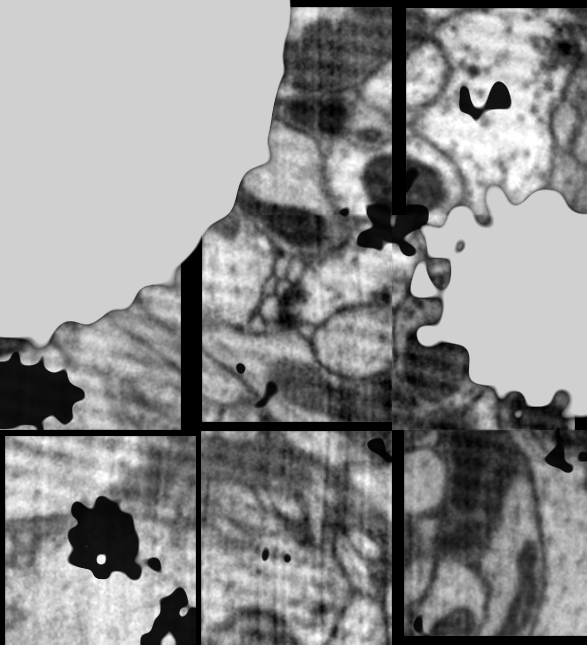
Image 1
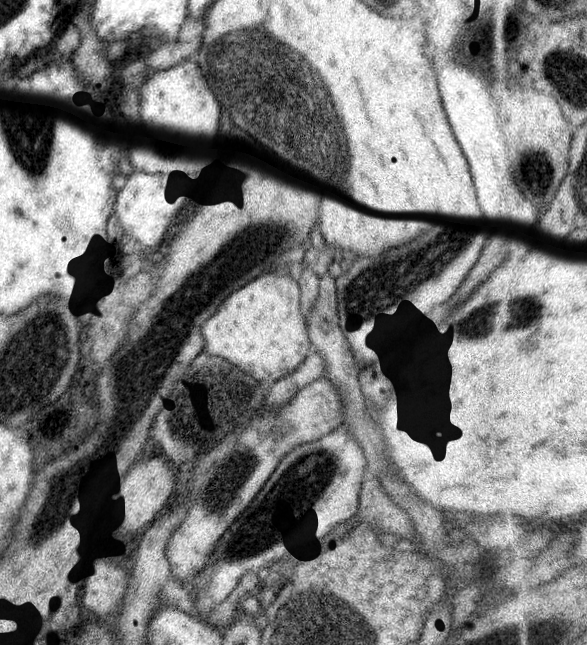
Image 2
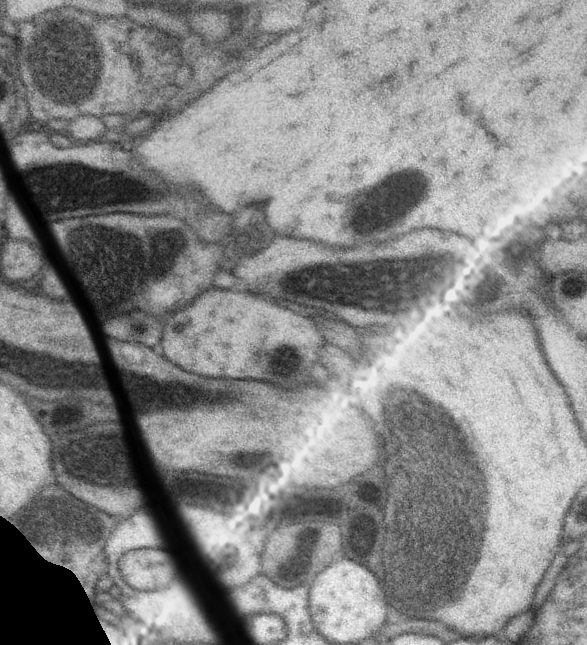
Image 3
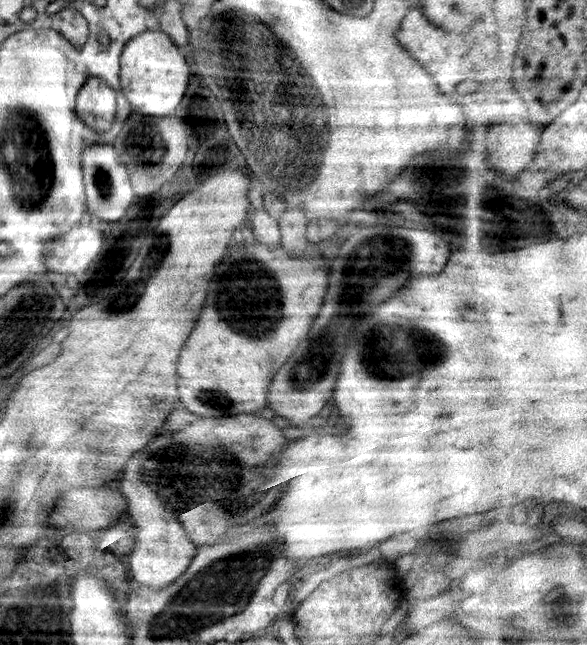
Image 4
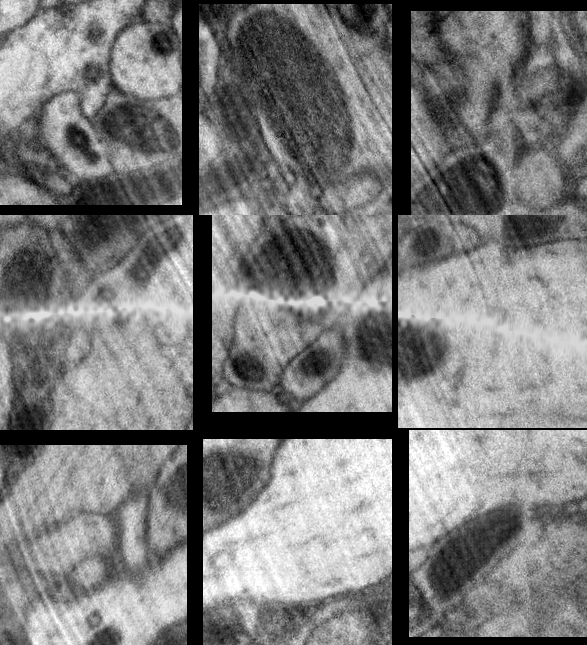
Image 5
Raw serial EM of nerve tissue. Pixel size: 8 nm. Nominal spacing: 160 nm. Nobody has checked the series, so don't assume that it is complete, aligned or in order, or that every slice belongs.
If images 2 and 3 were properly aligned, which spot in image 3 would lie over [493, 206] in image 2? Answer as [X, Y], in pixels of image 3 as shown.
[521, 308]

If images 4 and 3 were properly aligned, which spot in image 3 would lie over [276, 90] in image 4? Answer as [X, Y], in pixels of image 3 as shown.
[446, 496]

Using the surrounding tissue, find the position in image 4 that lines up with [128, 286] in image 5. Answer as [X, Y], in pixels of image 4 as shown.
[114, 301]

